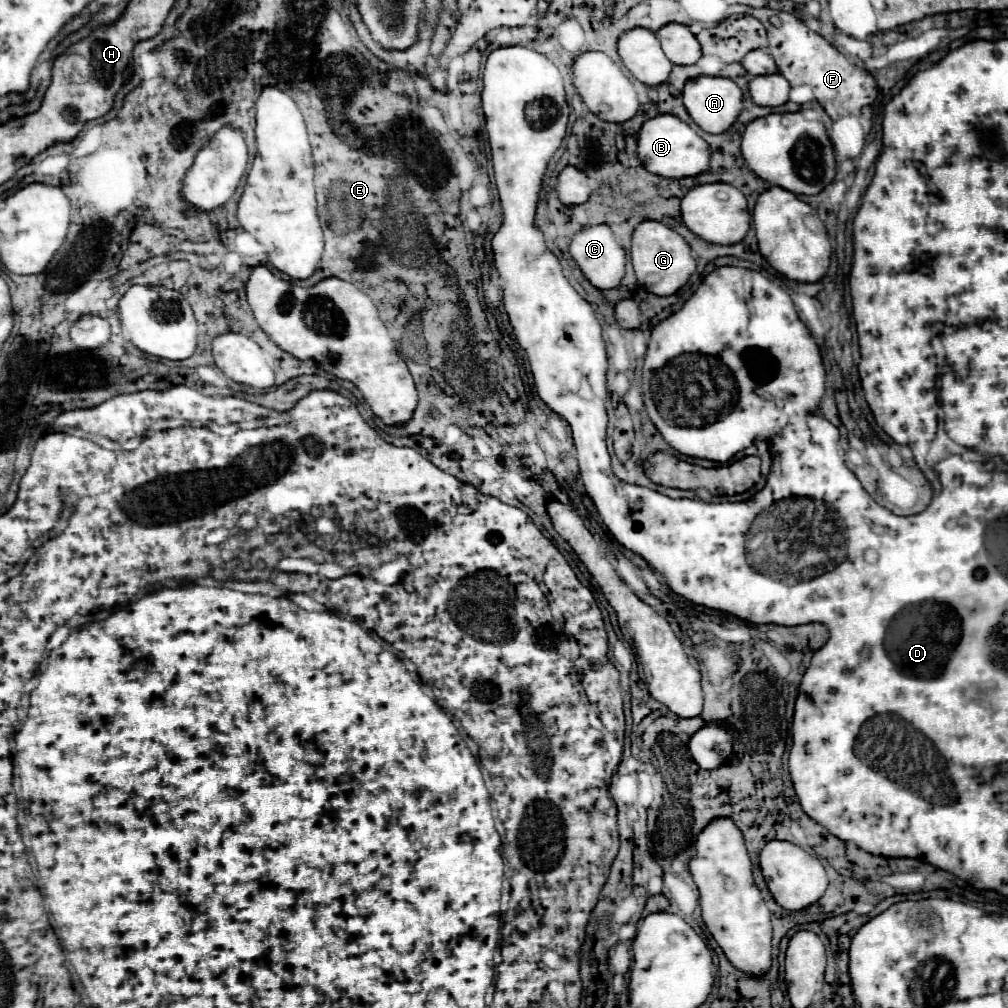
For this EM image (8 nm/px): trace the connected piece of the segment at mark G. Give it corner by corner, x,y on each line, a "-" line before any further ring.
644,221
634,229
630,255
632,255
632,267
638,283
646,287
650,293
660,297
674,295
696,269
696,261
692,259
686,241
674,229
658,221

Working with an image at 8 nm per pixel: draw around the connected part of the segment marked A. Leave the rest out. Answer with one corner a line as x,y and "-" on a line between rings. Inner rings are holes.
696,77
684,85
682,101
694,123
706,133
724,133
738,119
742,111
742,91
726,77

